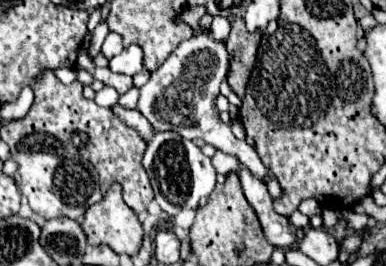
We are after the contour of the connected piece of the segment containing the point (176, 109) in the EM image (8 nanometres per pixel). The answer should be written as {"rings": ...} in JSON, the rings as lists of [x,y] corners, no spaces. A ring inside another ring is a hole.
{"rings":[[[194,29],[192,39],[182,41],[170,53],[170,57],[150,75],[150,81],[140,87],[138,111],[150,121],[156,131],[176,131],[184,139],[204,139],[218,151],[234,155],[244,167],[248,167],[248,171],[252,171],[252,175],[256,175],[256,179],[268,183],[270,171],[260,161],[256,149],[246,141],[236,139],[230,125],[220,121],[216,109],[216,97],[220,93],[218,87],[226,79],[228,61],[230,55],[226,43],[216,41],[210,35],[210,29]]]}

